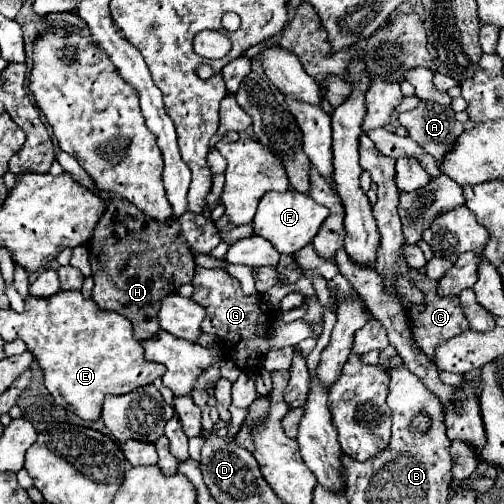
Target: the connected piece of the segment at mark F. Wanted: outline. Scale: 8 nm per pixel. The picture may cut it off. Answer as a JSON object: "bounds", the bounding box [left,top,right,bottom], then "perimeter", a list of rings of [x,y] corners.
{"bounds":[253,189,329,255],"perimeter":[[[293,189],[283,191],[283,193],[269,191],[259,201],[259,207],[253,219],[253,229],[255,229],[255,235],[269,239],[279,253],[293,255],[311,243],[311,239],[317,235],[319,227],[323,225],[325,217],[329,217],[329,209],[315,203],[313,197],[307,193],[299,193]]]}

